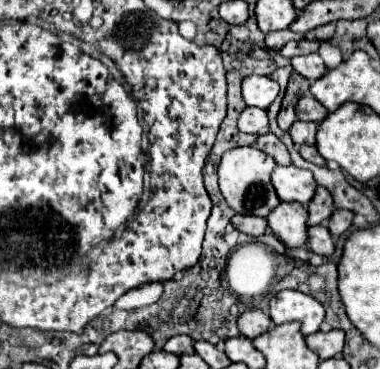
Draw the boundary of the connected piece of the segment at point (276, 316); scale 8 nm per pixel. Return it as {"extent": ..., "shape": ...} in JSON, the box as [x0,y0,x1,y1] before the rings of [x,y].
{"extent":[270,290,324,336],"shape":[[[280,290],[270,300],[270,318],[274,324],[296,320],[302,324],[302,334],[308,336],[320,330],[324,308],[316,298],[308,294],[302,294],[298,290]]]}

